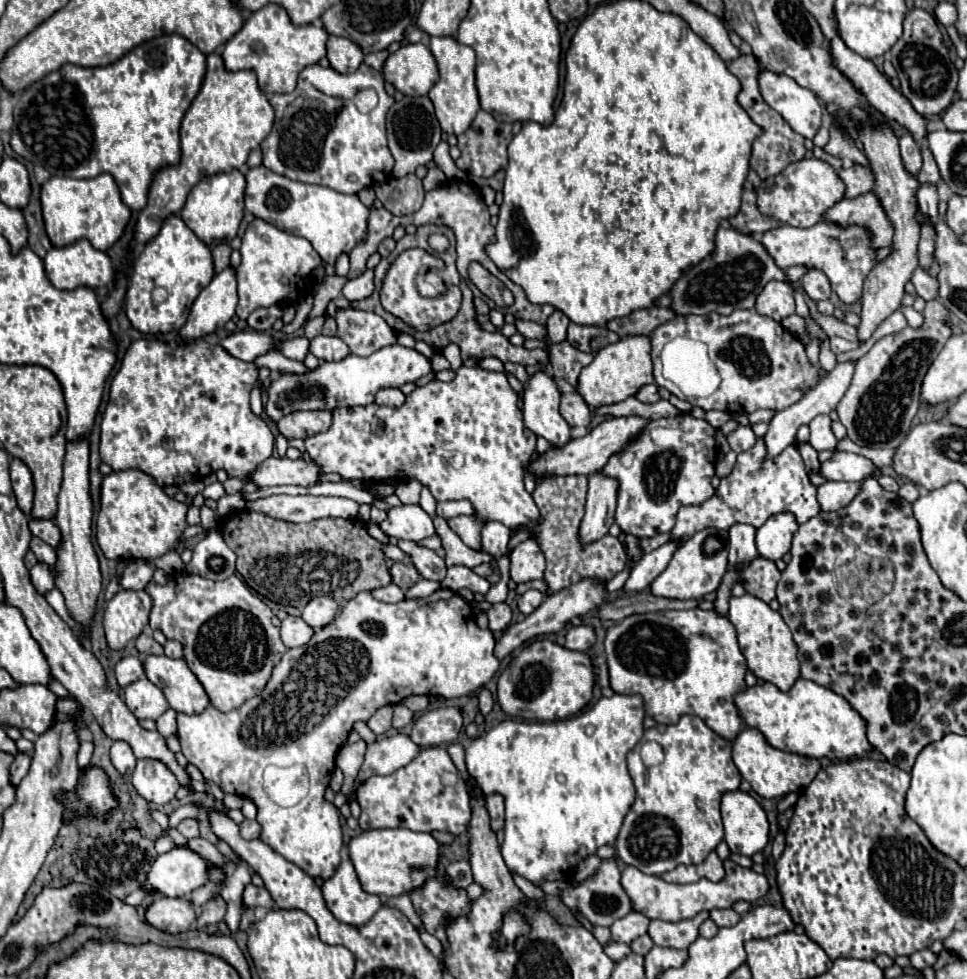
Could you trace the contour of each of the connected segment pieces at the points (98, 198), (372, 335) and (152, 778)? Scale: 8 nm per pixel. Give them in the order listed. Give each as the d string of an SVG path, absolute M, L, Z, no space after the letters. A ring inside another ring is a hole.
M102 173L92 179L72 179L72 177L50 177L42 185L40 193L42 215L46 223L46 233L56 247L70 245L78 239L88 239L96 249L110 249L124 233L132 211L122 201L118 185L110 173Z
M338 309L336 323L338 337L350 347L352 355L368 357L374 351L396 343L396 333L392 327L372 311Z
M152 759L138 761L132 775L132 785L142 799L156 805L164 805L170 799L174 799L176 791L180 789L180 783L168 771L168 767Z

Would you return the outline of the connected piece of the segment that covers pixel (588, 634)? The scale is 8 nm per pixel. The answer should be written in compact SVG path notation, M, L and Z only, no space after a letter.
M590 625L572 627L566 633L566 647L574 649L574 651L588 651L594 643L596 643L596 633Z

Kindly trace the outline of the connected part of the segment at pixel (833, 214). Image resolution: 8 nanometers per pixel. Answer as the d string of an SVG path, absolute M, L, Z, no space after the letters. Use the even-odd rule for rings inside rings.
M874 191L854 199L842 199L842 203L826 211L826 219L834 219L834 223L862 223L874 235L874 247L878 249L888 247L894 237L894 225Z

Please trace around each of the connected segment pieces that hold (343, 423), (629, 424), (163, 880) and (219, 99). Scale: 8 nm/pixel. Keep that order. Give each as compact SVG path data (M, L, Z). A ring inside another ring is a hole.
M462 365L456 371L454 381L430 381L424 387L416 387L400 407L380 407L376 403L366 407L350 407L332 411L332 425L328 431L310 435L304 439L304 447L310 459L318 465L322 475L336 473L342 479L360 479L366 485L376 483L400 483L416 479L426 485L436 501L440 499L466 499L474 507L474 515L484 521L500 521L510 529L520 525L532 525L540 521L538 507L524 487L524 471L536 449L536 435L522 423L522 411L518 407L518 393L508 385L504 373L492 373L478 367Z
M638 415L608 419L608 421L600 423L598 427L594 427L586 437L572 439L566 447L562 447L562 451L548 449L542 457L538 457L538 459L528 467L528 471L532 471L536 479L538 479L540 475L546 475L546 473L552 473L552 475L576 475L576 473L590 475L590 473L602 471L604 465L608 463L608 459L610 459L612 455L616 455L618 451L626 449L626 445L628 445L632 439L636 439L636 437L644 431L644 427L646 427L648 423L650 423L650 419L644 419L644 417L638 417Z
M174 847L172 851L156 857L140 889L148 895L156 893L188 899L194 889L208 883L208 865L210 861L202 859L198 853Z
M210 53L208 55L208 71L206 71L202 89L200 89L200 93L196 95L196 99L192 101L190 109L186 111L186 115L182 119L182 127L180 127L182 159L176 167L164 167L154 175L154 181L152 181L150 193L148 193L148 205L146 205L146 209L140 211L138 221L136 221L134 241L148 243L158 233L158 227L162 227L162 219L166 215L180 213L184 203L186 203L186 197L188 197L190 189L194 187L194 183L198 183L198 179L202 179L206 175L222 173L222 171L232 171L234 167L242 169L246 165L248 153L252 149L260 147L262 139L266 139L266 135L272 131L272 123L274 123L274 107L266 99L264 91L258 87L256 73L252 69L232 73L224 67L224 59L222 59L220 53Z

